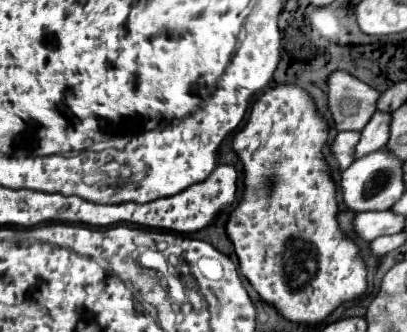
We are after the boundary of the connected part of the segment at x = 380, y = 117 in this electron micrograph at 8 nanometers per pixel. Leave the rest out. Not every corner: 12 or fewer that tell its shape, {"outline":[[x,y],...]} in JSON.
{"outline":[[377,111],[361,131],[353,157],[381,151],[389,139],[389,113]]}

